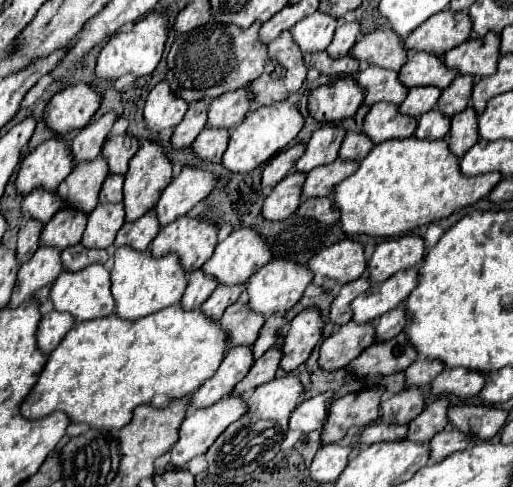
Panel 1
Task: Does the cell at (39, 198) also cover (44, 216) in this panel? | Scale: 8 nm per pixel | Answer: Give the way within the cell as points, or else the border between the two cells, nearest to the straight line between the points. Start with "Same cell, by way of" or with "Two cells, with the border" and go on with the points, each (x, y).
Same cell, by way of (33, 208)

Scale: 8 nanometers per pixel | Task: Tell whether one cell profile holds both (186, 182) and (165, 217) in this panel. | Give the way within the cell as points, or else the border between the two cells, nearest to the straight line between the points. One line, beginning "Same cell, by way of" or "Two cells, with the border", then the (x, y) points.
Same cell, by way of (166, 217)

